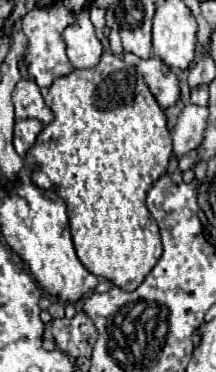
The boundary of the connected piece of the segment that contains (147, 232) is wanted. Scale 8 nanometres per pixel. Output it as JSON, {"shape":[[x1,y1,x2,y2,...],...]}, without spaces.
{"shape":[[105,51,99,65,93,69,75,69,73,75,67,75,65,79,57,79,57,83,53,83,53,87,49,87,47,95,45,95,45,105,53,111,55,119,43,127,41,135,37,137,35,145,29,149,27,157,25,157,25,165,23,165,23,173,33,179,37,183,37,187,41,189,51,189,55,191,67,205,67,215,69,215,69,223,71,223,71,237,75,243,75,251,79,261,83,263,83,267,93,273,99,279,107,279,109,283,113,283,115,287,123,289,123,291,135,291,143,279,149,275,149,271,155,267,155,263,161,259,163,247,161,247,161,237,159,237,159,227,157,221,151,217,147,205,145,205,145,193,147,189,167,171,167,163,171,157,171,137,167,131,167,119,163,109,159,107,159,103,155,101,155,97,151,95,149,87,145,85,143,77,135,71,133,65,127,65,123,59,115,57,113,53]]}

